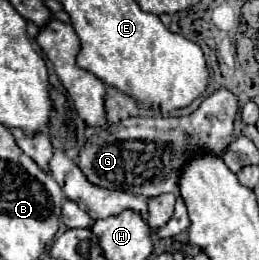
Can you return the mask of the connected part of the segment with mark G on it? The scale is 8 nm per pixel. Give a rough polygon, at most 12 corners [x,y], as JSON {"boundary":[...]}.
{"boundary":[[217,90],[187,118],[97,130],[77,166],[91,184],[175,192],[199,150],[233,140],[237,100]]}

